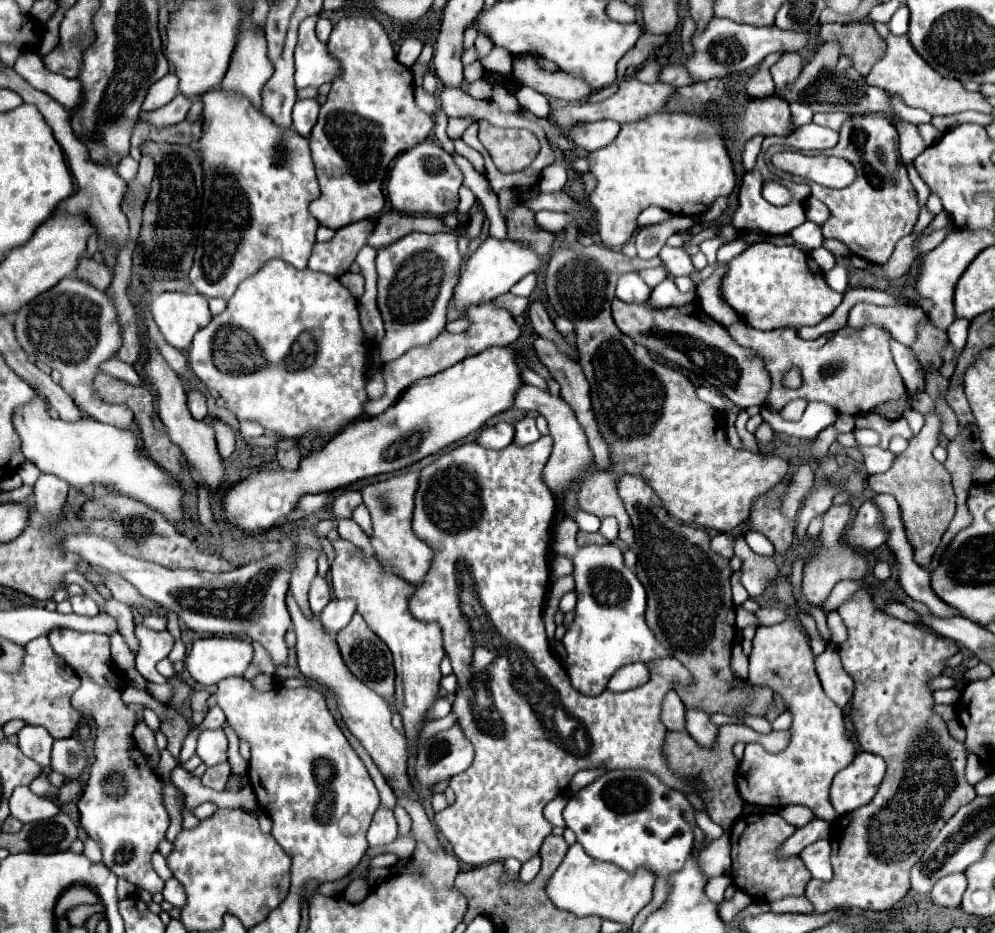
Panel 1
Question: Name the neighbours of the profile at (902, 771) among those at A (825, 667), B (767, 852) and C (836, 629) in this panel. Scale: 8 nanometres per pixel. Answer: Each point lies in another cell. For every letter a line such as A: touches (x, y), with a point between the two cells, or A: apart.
A: touches (846, 672)
B: touches (806, 885)
C: touches (844, 626)

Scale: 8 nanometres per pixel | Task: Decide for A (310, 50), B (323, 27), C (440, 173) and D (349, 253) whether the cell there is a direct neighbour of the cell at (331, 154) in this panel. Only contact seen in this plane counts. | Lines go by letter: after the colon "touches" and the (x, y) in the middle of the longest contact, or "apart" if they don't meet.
A: touches (338, 60)
B: touches (330, 33)
C: touches (403, 151)
D: touches (356, 221)

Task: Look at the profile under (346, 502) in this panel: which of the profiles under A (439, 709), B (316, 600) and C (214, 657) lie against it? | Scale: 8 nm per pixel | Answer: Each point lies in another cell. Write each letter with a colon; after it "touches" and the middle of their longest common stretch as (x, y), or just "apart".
A: apart
B: apart
C: apart

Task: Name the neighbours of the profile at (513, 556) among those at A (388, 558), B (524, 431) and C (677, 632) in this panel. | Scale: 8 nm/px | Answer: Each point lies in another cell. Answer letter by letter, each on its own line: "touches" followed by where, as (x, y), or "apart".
A: touches (416, 534)
B: touches (526, 444)
C: touches (685, 669)

